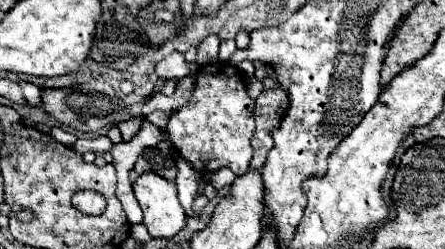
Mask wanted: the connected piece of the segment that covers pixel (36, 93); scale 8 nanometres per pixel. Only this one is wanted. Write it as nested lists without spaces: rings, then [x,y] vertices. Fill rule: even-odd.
[[[19,81],[19,87],[23,89],[23,95],[31,107],[41,105],[41,89],[29,81]]]

